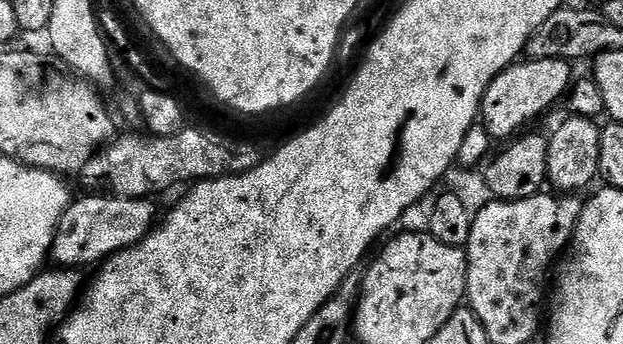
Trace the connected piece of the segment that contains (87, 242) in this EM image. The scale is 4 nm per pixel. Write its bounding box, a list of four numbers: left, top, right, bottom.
[50,193,157,269]

